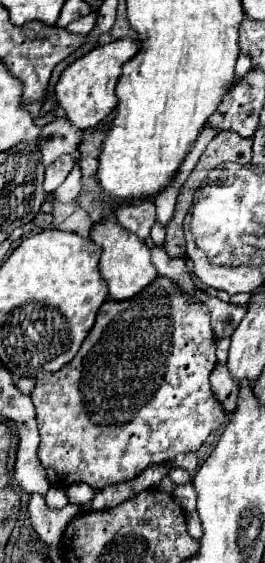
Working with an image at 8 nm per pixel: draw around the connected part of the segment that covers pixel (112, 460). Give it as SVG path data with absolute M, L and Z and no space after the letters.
M156 277L144 291L126 301L108 299L76 357L60 371L36 377L32 403L40 427L38 459L52 487L66 489L74 483L86 483L92 489L104 489L130 481L148 465L172 461L178 453L198 451L208 435L226 421L222 403L208 381L216 365L210 313L188 301L176 285L162 285L162 281L170 279Z

